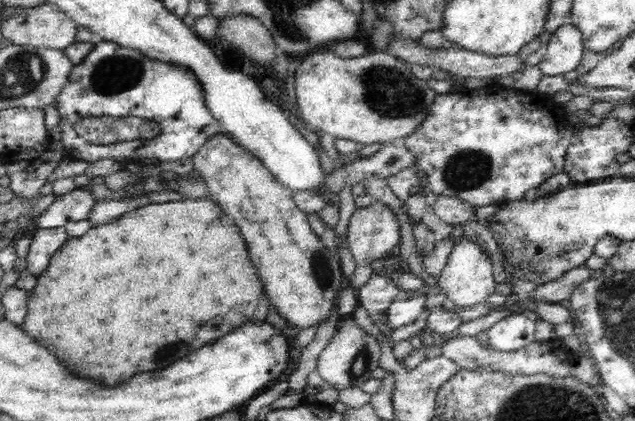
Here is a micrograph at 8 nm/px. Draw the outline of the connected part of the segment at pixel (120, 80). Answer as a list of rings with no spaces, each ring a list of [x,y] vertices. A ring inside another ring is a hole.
[[[98,39],[94,41],[93,51],[88,57],[74,65],[67,85],[55,97],[54,103],[60,113],[65,158],[88,163],[127,157],[127,153],[167,162],[187,159],[193,157],[197,150],[205,148],[212,135],[224,133],[223,126],[212,119],[207,107],[204,107],[203,86],[187,69],[148,60],[139,51]],[[101,116],[137,116],[155,121],[160,125],[160,133],[151,140],[133,140],[127,141],[127,145],[115,145],[115,149],[111,149],[111,145],[103,147],[83,141],[76,133],[75,125],[84,117]]]

